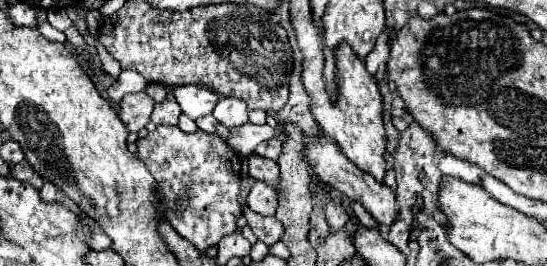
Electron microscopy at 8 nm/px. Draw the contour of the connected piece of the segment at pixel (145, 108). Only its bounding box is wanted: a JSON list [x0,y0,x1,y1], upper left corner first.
[118,92,154,132]

